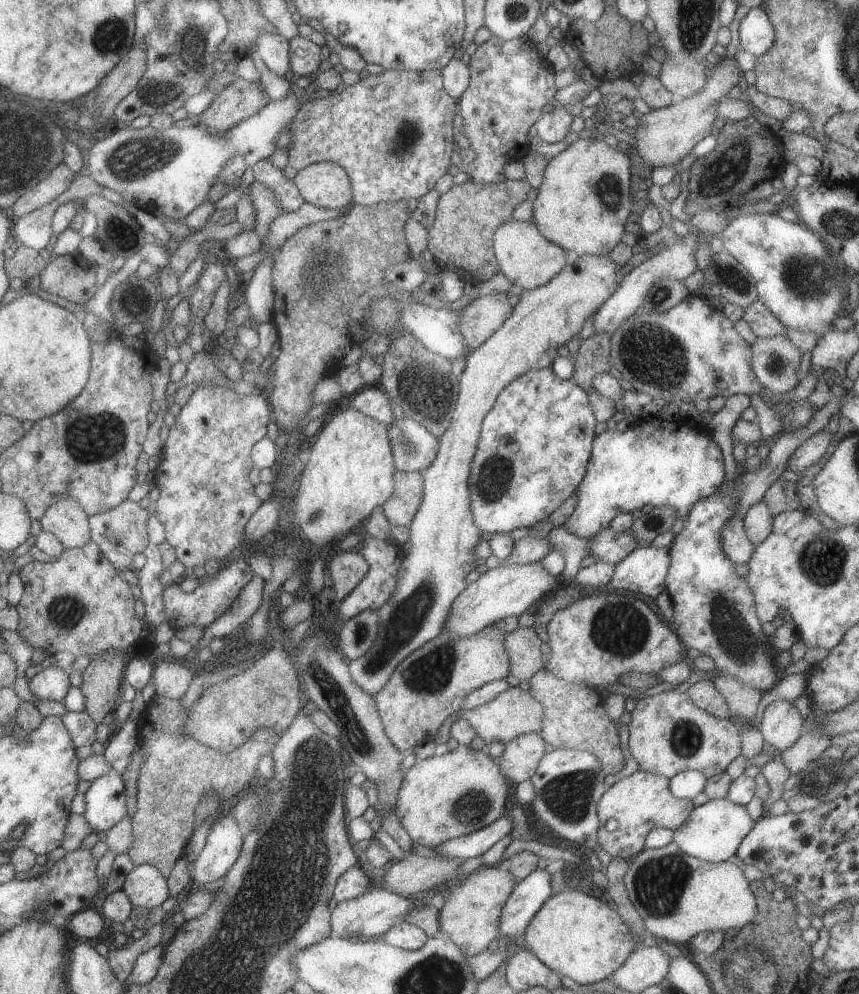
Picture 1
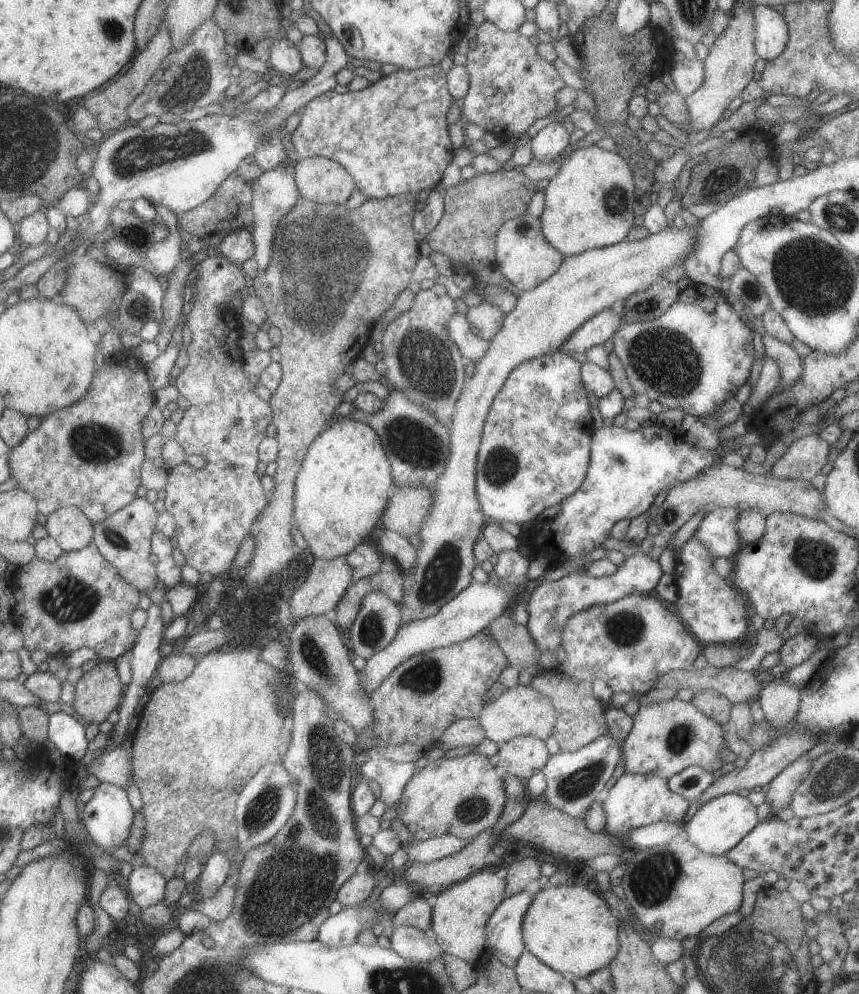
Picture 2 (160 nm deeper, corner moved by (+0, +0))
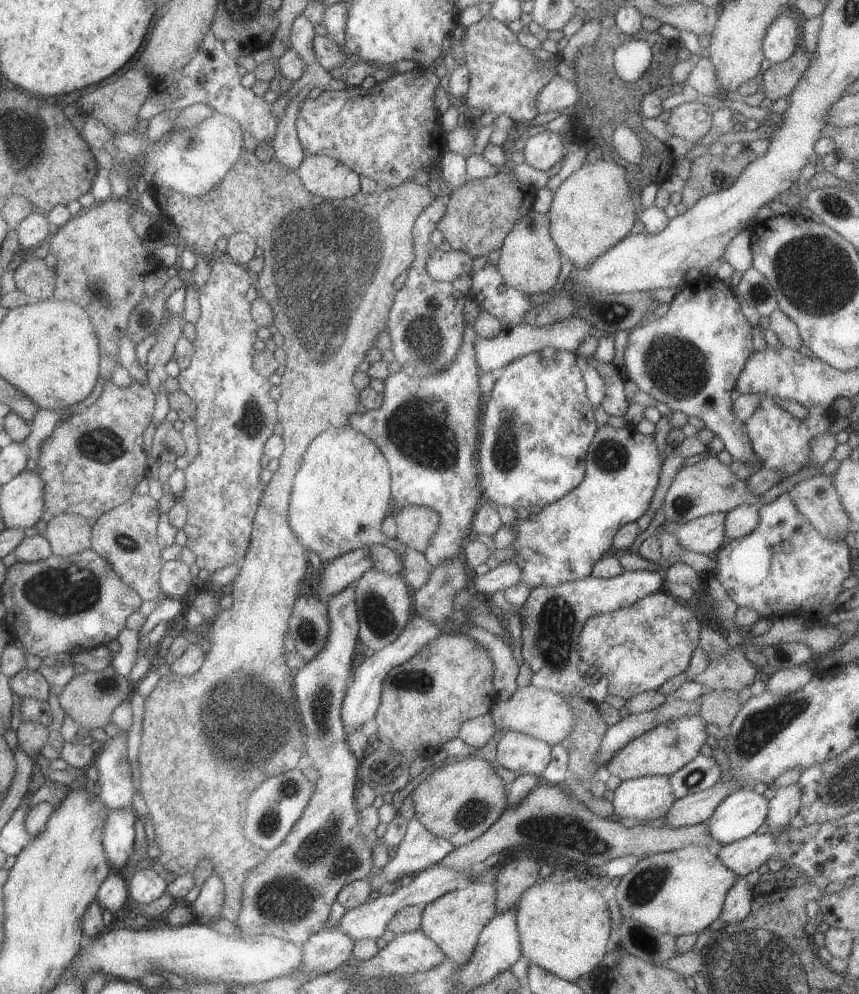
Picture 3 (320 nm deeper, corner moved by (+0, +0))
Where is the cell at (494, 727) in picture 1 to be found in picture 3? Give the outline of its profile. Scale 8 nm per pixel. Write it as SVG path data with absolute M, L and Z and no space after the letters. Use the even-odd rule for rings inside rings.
M532 685L517 688L507 700L496 698L489 708L489 714L496 730L519 732L544 741L551 747L567 739L575 724L573 710L558 693L537 689Z

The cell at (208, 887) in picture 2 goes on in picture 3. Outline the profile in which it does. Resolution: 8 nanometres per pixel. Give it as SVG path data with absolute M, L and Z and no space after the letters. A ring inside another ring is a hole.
M213 872L200 888L197 899L191 904L191 910L196 921L205 924L219 917L224 902L224 885Z

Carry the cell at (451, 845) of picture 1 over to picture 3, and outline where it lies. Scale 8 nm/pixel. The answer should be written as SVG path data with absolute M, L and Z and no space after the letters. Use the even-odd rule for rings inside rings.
M409 820L401 843L393 850L392 859L367 877L368 884L377 892L384 884L399 882L402 876L415 876L437 865L452 848L447 840L430 834L419 820Z

